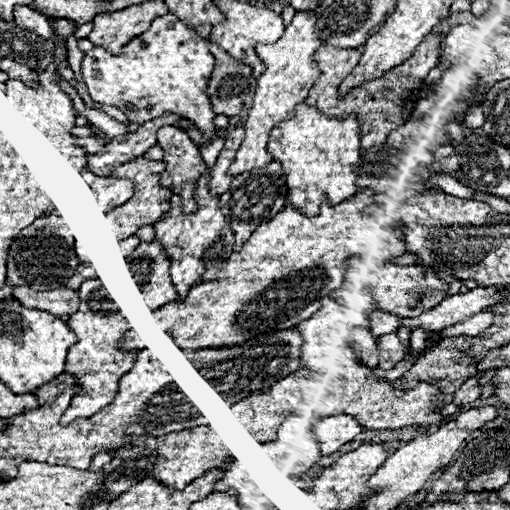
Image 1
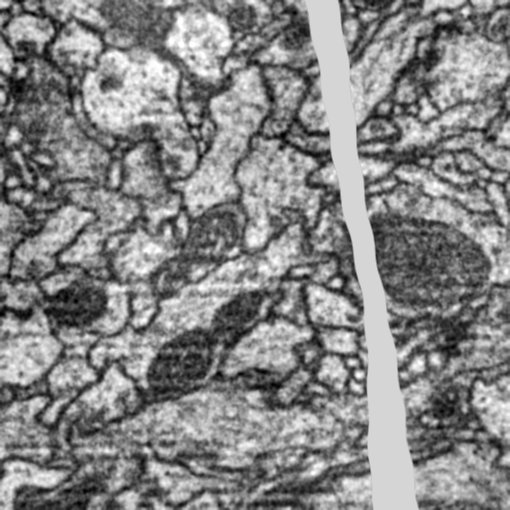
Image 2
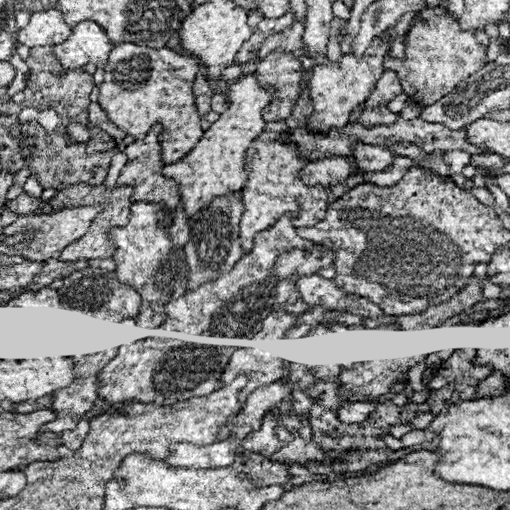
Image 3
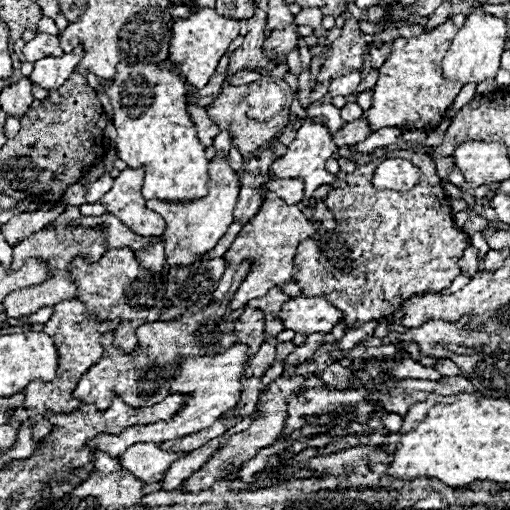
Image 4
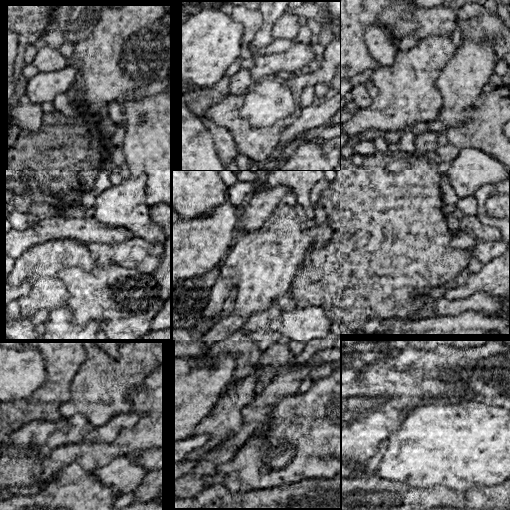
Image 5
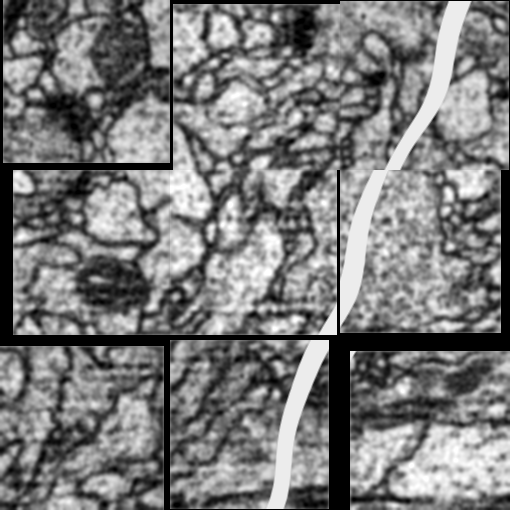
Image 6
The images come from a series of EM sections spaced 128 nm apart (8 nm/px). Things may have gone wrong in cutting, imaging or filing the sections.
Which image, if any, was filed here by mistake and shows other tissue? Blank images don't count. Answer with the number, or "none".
none

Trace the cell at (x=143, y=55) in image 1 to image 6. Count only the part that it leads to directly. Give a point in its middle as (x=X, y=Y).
(x=154, y=155)

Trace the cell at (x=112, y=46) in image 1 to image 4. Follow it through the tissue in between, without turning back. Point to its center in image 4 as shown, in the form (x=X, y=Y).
(x=50, y=73)

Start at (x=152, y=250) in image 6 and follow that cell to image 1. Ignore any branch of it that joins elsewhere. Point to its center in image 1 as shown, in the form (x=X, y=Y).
(x=292, y=64)

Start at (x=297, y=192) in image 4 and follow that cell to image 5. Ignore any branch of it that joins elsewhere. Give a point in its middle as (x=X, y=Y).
(x=261, y=207)

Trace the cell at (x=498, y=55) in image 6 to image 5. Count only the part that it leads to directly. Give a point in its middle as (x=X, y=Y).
(x=474, y=22)

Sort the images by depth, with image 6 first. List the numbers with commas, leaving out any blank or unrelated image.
6, 5, 4, 3, 2, 1

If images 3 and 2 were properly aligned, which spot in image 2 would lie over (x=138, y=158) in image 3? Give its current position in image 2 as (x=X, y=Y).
(x=129, y=176)

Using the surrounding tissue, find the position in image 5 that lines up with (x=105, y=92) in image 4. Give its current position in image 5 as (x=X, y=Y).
(x=112, y=98)

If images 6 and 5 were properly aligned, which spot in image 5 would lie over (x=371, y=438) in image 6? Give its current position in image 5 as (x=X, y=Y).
(x=356, y=425)

